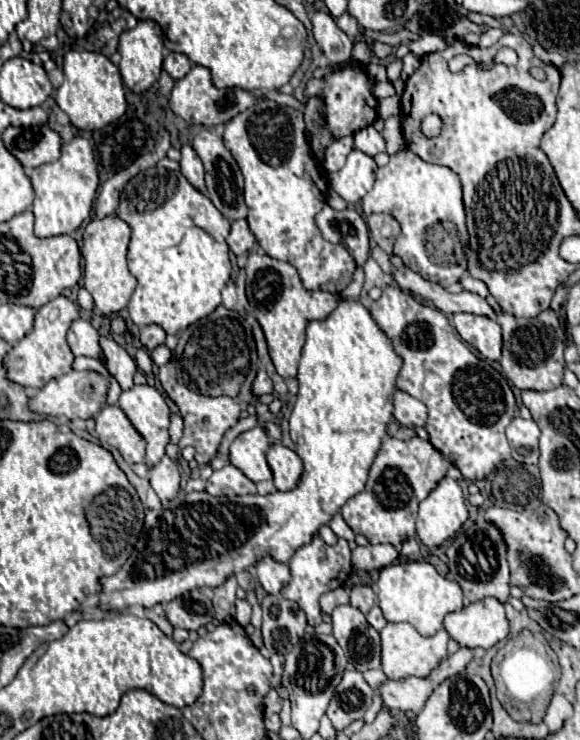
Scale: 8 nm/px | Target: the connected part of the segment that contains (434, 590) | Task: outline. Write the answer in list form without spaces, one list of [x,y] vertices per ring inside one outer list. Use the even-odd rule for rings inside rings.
[[[406,561],[388,565],[380,571],[378,577],[378,605],[384,613],[384,619],[388,623],[400,623],[406,621],[416,627],[416,631],[424,637],[434,635],[442,629],[442,621],[448,613],[460,611],[464,607],[464,597],[460,585],[456,585],[450,579],[444,579],[438,575],[438,571],[422,561]]]

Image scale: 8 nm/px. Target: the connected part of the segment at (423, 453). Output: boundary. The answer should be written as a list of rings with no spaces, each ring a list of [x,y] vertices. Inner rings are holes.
[[[386,437],[370,467],[366,489],[344,505],[342,517],[354,533],[362,533],[372,545],[390,543],[400,549],[406,539],[416,535],[418,503],[426,499],[430,491],[446,477],[448,467],[450,461],[426,439],[412,437],[408,441],[400,441]]]

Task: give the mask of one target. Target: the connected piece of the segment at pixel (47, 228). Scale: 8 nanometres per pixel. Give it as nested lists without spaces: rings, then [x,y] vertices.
[[[74,137],[70,143],[62,145],[62,155],[58,161],[32,169],[30,181],[34,187],[34,235],[44,239],[74,233],[90,217],[92,201],[98,189],[98,171],[92,145],[82,137]]]

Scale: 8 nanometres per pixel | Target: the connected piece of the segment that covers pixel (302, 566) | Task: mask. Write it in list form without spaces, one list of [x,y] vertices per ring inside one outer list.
[[[314,537],[312,543],[300,547],[292,555],[292,559],[290,559],[292,579],[284,587],[282,595],[284,595],[284,599],[296,601],[304,609],[304,613],[308,617],[308,625],[320,625],[322,623],[322,619],[320,619],[320,597],[324,593],[340,587],[348,579],[350,571],[352,571],[350,549],[348,549],[348,543],[344,539],[340,539],[340,543],[336,543],[334,547],[328,547],[320,537]]]

